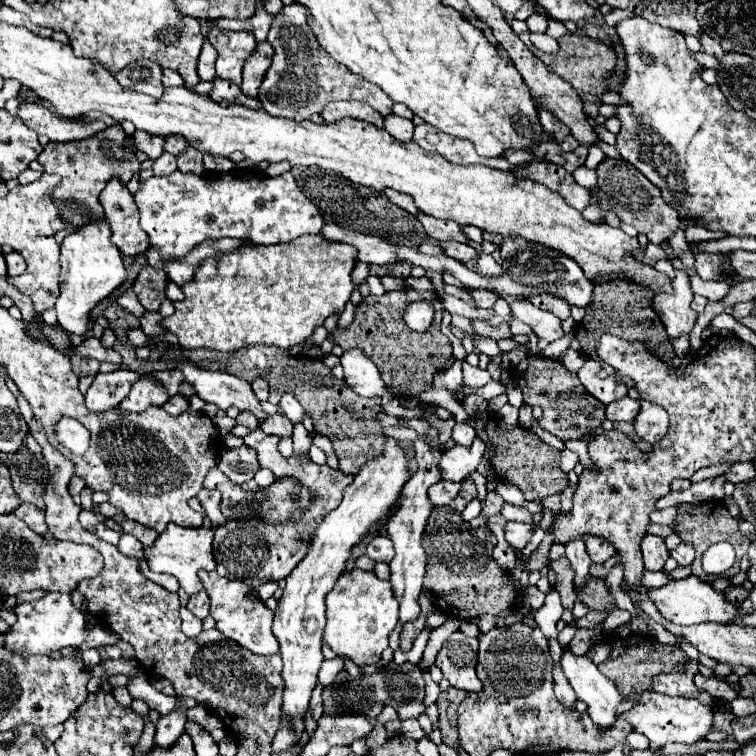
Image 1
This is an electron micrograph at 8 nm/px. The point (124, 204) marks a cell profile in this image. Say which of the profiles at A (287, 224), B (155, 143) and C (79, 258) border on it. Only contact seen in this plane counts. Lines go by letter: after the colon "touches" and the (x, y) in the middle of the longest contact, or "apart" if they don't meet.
A: touches (140, 225)
B: apart
C: touches (111, 238)

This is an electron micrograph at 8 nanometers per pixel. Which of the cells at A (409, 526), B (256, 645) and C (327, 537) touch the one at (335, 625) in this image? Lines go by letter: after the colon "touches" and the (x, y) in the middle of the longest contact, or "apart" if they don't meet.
A: touches (395, 599)
B: apart
C: touches (325, 606)

